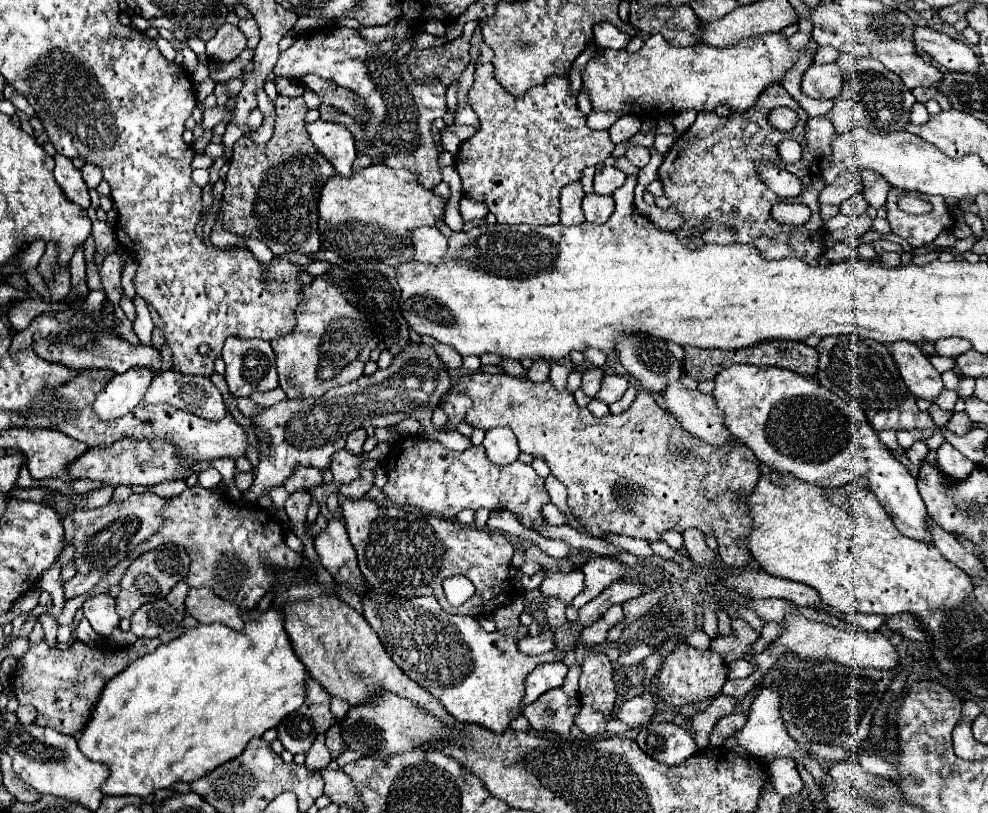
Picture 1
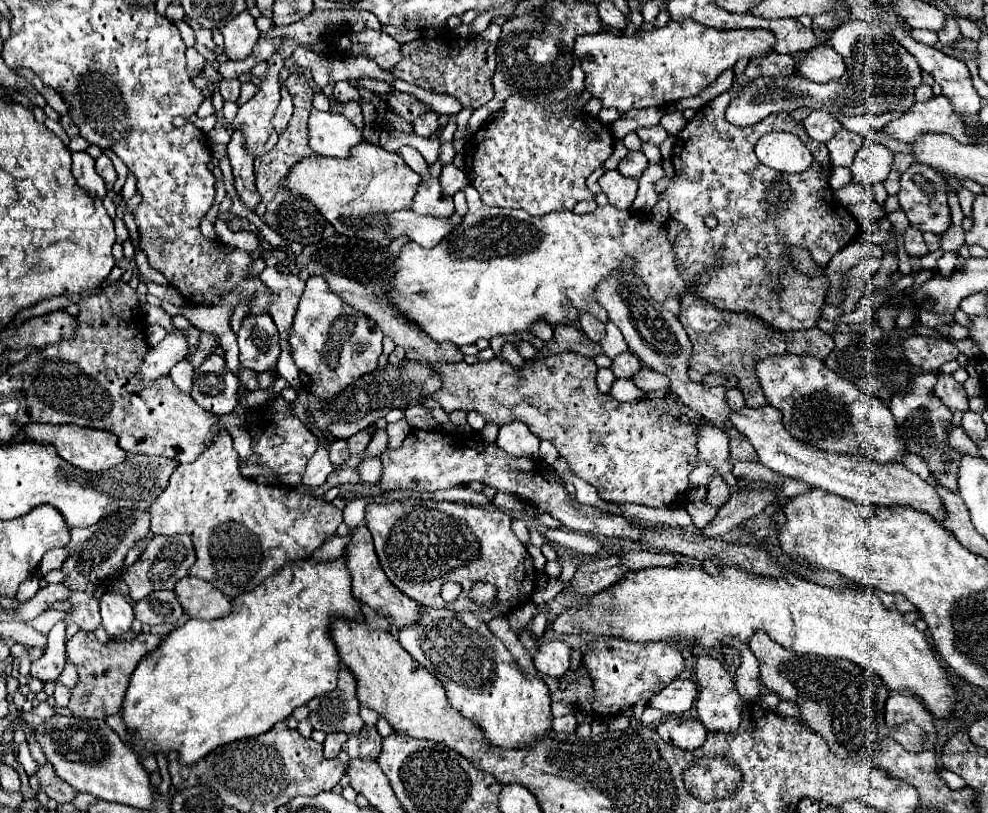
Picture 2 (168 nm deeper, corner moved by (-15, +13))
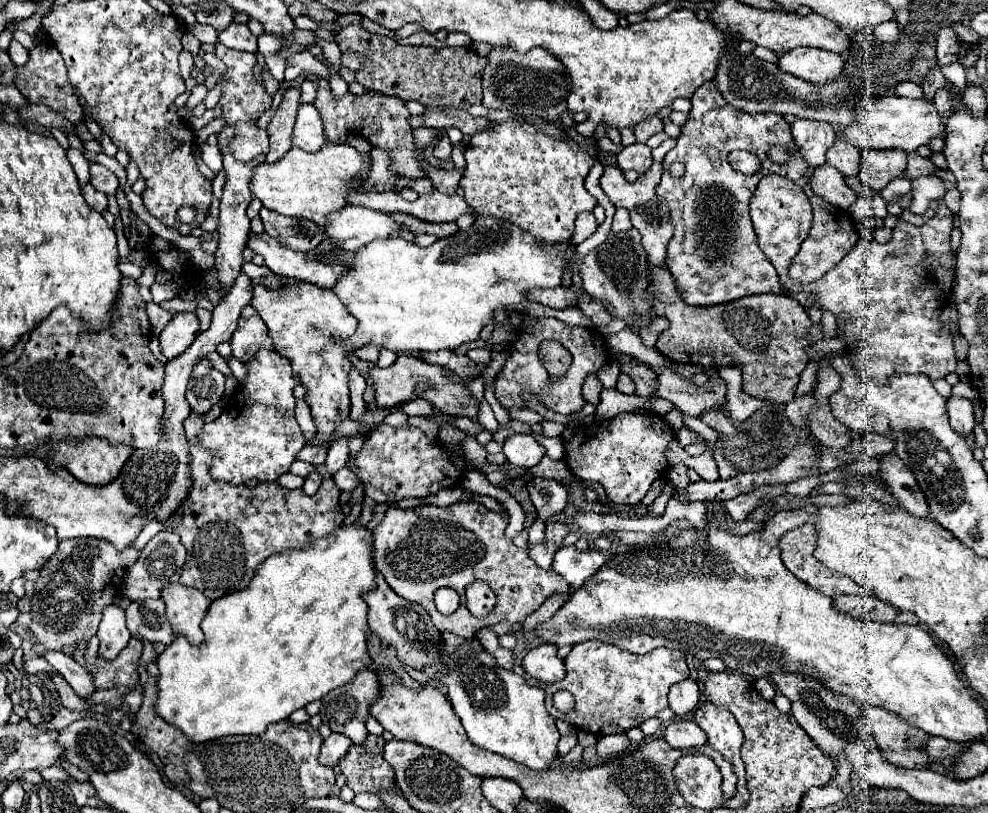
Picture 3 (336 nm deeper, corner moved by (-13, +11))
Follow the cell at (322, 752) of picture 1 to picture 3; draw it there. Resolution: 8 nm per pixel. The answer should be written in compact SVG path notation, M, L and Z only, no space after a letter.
M332 733L322 743L322 749L320 749L320 755L318 755L318 763L320 765L328 765L328 767L338 765L338 761L348 753L350 745L352 745L352 741L346 735Z

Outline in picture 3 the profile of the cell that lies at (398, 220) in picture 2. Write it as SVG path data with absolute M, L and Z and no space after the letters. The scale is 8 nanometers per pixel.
M346 205L346 209L330 213L324 225L324 235L346 251L358 251L358 247L378 237L392 237L400 231L404 227L396 225L386 213L358 205Z

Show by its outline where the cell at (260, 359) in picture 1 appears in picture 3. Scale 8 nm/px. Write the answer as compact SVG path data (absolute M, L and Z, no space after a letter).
M246 305L240 313L238 327L230 339L232 355L238 361L250 359L260 347L272 349L272 339L268 335L268 327L260 319L260 315L252 309L252 305Z

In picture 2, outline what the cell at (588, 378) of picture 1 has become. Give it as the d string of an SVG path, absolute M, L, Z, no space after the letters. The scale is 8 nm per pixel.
M620 353L612 359L612 373L616 377L630 377L632 373L636 373L642 367L642 363L638 361L638 357L634 353Z

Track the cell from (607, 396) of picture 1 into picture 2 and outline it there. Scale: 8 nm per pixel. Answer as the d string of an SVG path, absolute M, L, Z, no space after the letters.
M642 367L638 373L634 373L630 377L634 381L634 385L638 389L642 389L644 393L646 391L654 391L654 389L668 389L668 379L662 375L662 373L656 373L648 367Z

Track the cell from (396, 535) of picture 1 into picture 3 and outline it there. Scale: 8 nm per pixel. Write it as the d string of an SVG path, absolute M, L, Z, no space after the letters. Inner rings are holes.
M458 501L450 507L436 507L436 505L422 505L416 509L398 509L390 507L386 511L386 517L382 523L372 531L374 533L374 565L384 575L386 583L398 593L400 597L422 605L428 615L432 617L432 623L440 631L458 633L460 637L474 637L476 631L482 627L492 627L500 621L508 621L512 625L524 621L530 613L534 613L550 595L554 593L566 593L570 589L568 581L558 575L554 569L544 571L536 567L536 563L528 557L528 551L518 549L512 539L504 535L504 529L508 525L508 513L502 511L490 511L480 503L474 501ZM474 581L488 583L490 589L496 593L496 607L482 619L474 617L466 607L466 587ZM440 587L450 587L460 595L460 607L452 615L442 615L434 607L434 591Z

